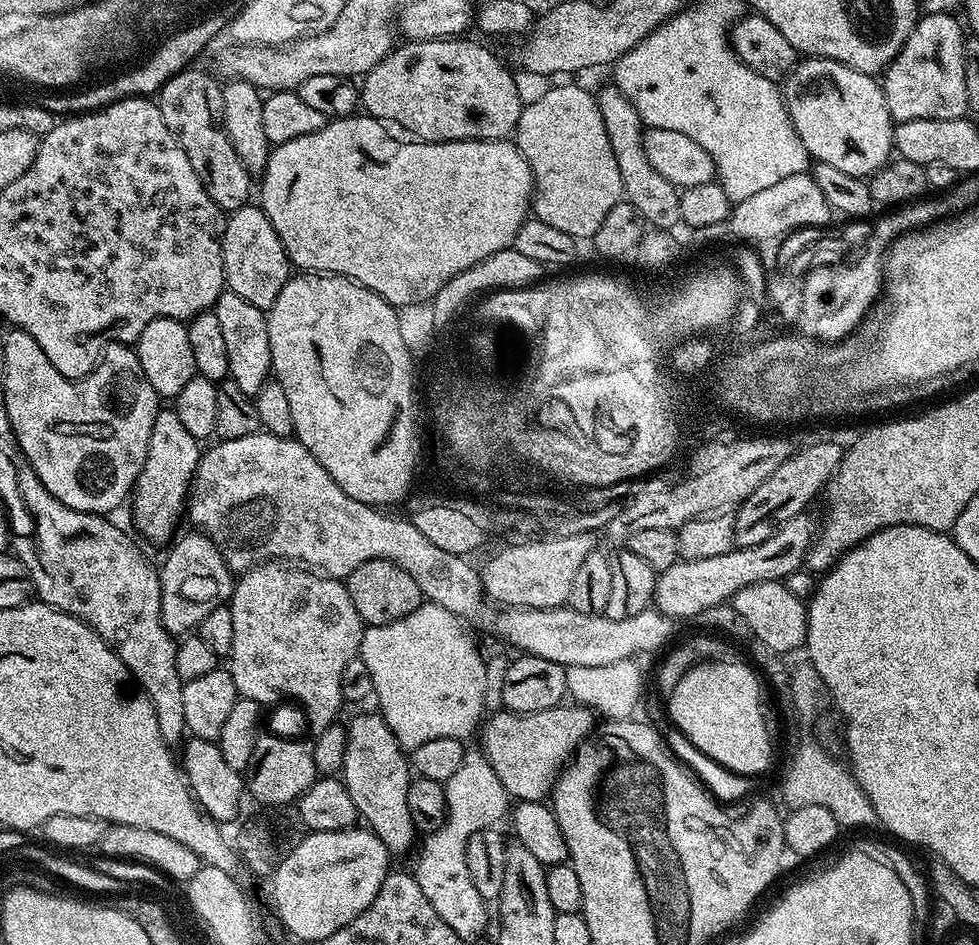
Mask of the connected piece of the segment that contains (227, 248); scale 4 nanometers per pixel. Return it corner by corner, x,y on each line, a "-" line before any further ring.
252,202
241,206
224,221
222,262
227,291
238,294
238,298
246,298
250,306
258,306
265,310
274,306
282,286
290,275
288,255
270,218
266,218
263,208

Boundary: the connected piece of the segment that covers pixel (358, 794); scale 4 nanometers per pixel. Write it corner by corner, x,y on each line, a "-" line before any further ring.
379,711
364,712
352,721
347,721
346,727
348,741
342,779
359,819
384,843
386,850
393,857
400,856
403,852
411,853
417,843
418,833
410,818
410,808
406,806
410,760
405,749
400,747

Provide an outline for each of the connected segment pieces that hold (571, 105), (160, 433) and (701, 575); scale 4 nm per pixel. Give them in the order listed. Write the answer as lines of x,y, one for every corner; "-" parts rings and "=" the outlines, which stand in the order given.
560,84
557,88
548,88
541,94
537,100
532,100
523,105
520,110
520,117
516,123
514,133
514,143
516,149
526,158
526,162
532,171
532,207
535,219
546,222
550,226
554,226
558,230
564,231
565,234
577,238
590,238
598,230
598,226
602,226
602,222
606,219
606,214
610,214
613,206
621,203
624,187
622,186
622,174
618,174
618,162
614,159
614,150
610,146
610,138
606,138
606,126
602,122
602,110
598,106
596,96
588,93
586,89
579,88
576,84
=
162,410
156,415
154,430
150,430
146,462
130,496
136,528
150,543
167,545
177,535
176,527
180,524
180,516
182,520
185,515
190,485
196,468
200,465
201,455
201,441
187,432
175,410
=
807,511
799,512
797,516
787,520
777,532
770,534
766,542
758,542
758,546
733,547
726,554
718,554
718,558
677,560
674,566
657,575
654,595
656,611
673,618
695,618
706,607
731,601
734,593
746,586
754,586
754,582
782,582
790,574
801,571
805,565
804,555
808,553
812,538
818,531
817,521
812,521
808,515

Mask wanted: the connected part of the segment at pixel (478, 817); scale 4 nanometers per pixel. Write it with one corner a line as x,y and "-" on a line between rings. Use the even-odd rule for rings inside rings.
469,747
464,754
462,766
454,773
454,778
443,781
446,794
448,818
444,823
448,826
448,836
460,836
460,832
478,834
483,828
495,828
510,812
510,797
502,782
498,782
498,774
494,774
494,766
479,747

